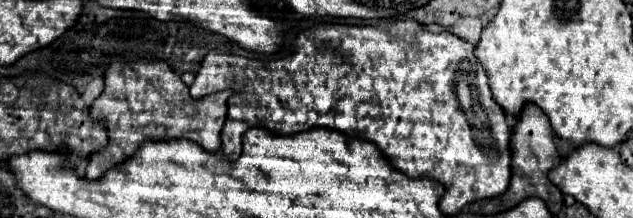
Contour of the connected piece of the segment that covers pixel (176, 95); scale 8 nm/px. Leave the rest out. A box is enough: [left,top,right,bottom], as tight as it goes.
[88,62,232,180]

